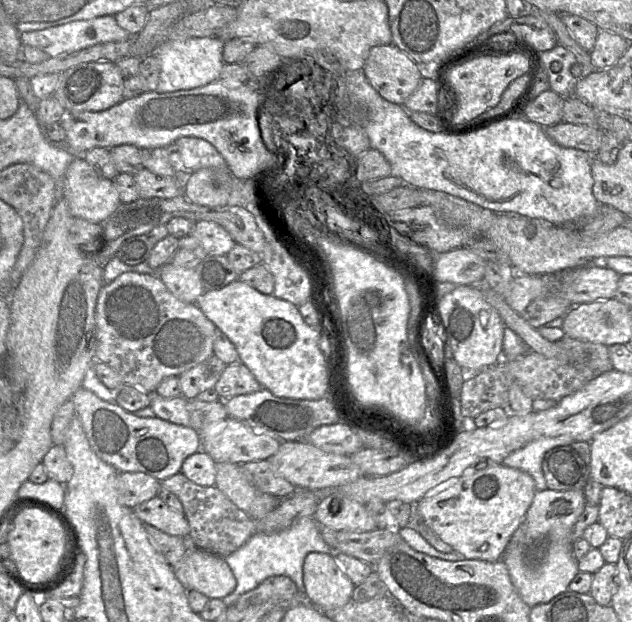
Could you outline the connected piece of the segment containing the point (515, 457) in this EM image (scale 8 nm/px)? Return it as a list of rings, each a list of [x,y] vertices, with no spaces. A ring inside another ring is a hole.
[[[537,439],[510,453],[502,464],[530,474],[535,481],[536,490],[542,491],[547,489],[542,460],[546,452],[553,448],[553,443],[542,443],[542,439]]]

